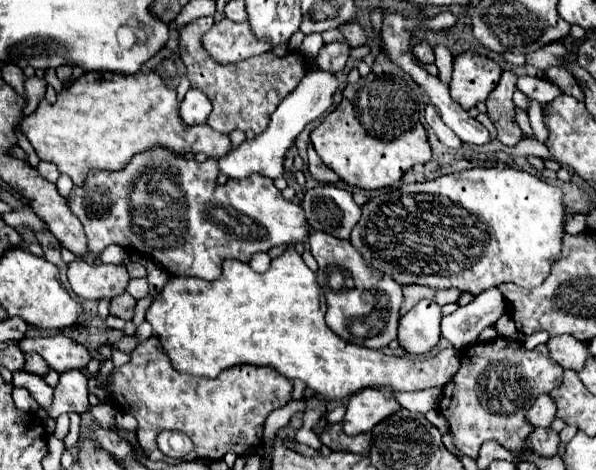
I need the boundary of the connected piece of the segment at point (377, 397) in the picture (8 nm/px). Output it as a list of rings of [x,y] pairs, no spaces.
[[[364,389],[350,397],[346,415],[342,419],[342,429],[346,435],[358,435],[370,431],[380,419],[398,411],[400,405],[394,397],[386,397],[382,391]]]

